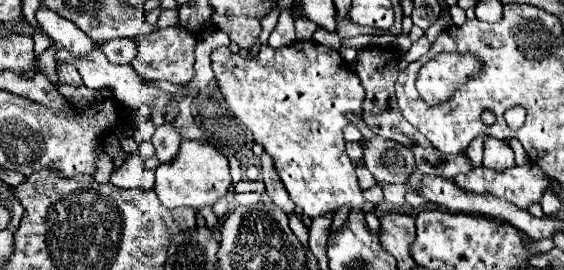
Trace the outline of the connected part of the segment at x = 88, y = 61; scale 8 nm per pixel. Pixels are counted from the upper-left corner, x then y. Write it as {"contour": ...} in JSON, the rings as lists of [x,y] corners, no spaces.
{"contour":[[[58,48],[56,54],[54,54],[54,58],[56,58],[58,64],[62,64],[62,62],[72,64],[80,72],[80,76],[84,80],[84,86],[88,86],[88,88],[94,88],[94,90],[110,88],[114,92],[114,98],[118,102],[130,106],[130,108],[140,108],[142,104],[148,104],[148,106],[158,108],[160,112],[166,112],[166,106],[168,106],[168,100],[170,100],[170,94],[168,92],[162,92],[162,90],[156,90],[156,88],[148,86],[142,78],[138,78],[138,74],[134,72],[132,66],[116,66],[116,64],[110,64],[100,50],[88,52],[88,56],[84,56],[84,58],[82,56],[80,58],[74,58],[66,48]]]}

